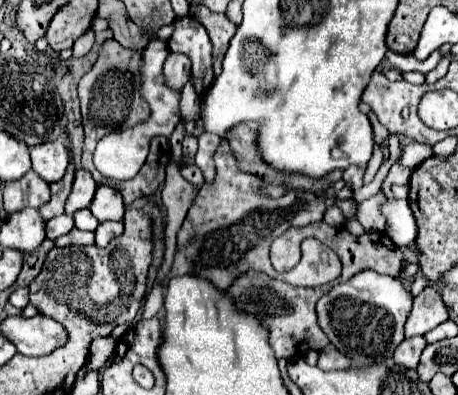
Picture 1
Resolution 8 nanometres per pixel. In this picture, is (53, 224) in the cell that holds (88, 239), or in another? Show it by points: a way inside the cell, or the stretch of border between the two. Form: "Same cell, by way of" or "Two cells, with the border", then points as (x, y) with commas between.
Two cells, with the border (55, 241), (56, 239), (58, 239), (58, 237), (66, 235), (66, 233), (70, 233), (70, 231), (72, 231), (72, 229), (75, 228)

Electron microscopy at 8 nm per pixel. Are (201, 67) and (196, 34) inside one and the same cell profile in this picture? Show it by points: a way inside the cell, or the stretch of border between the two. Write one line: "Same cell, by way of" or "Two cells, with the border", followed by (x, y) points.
Same cell, by way of (200, 66)

